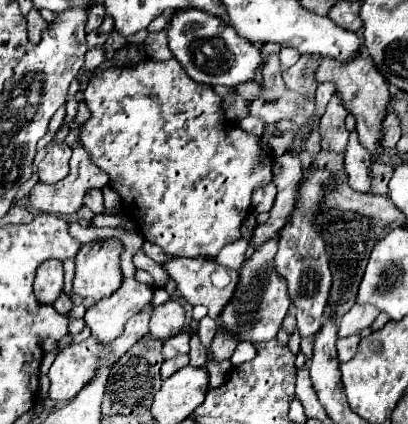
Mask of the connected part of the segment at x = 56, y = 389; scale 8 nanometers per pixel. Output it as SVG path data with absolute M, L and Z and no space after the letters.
M88 337L78 345L66 345L52 363L48 371L52 401L72 401L78 395L78 389L94 377L94 365L98 365L98 345Z

